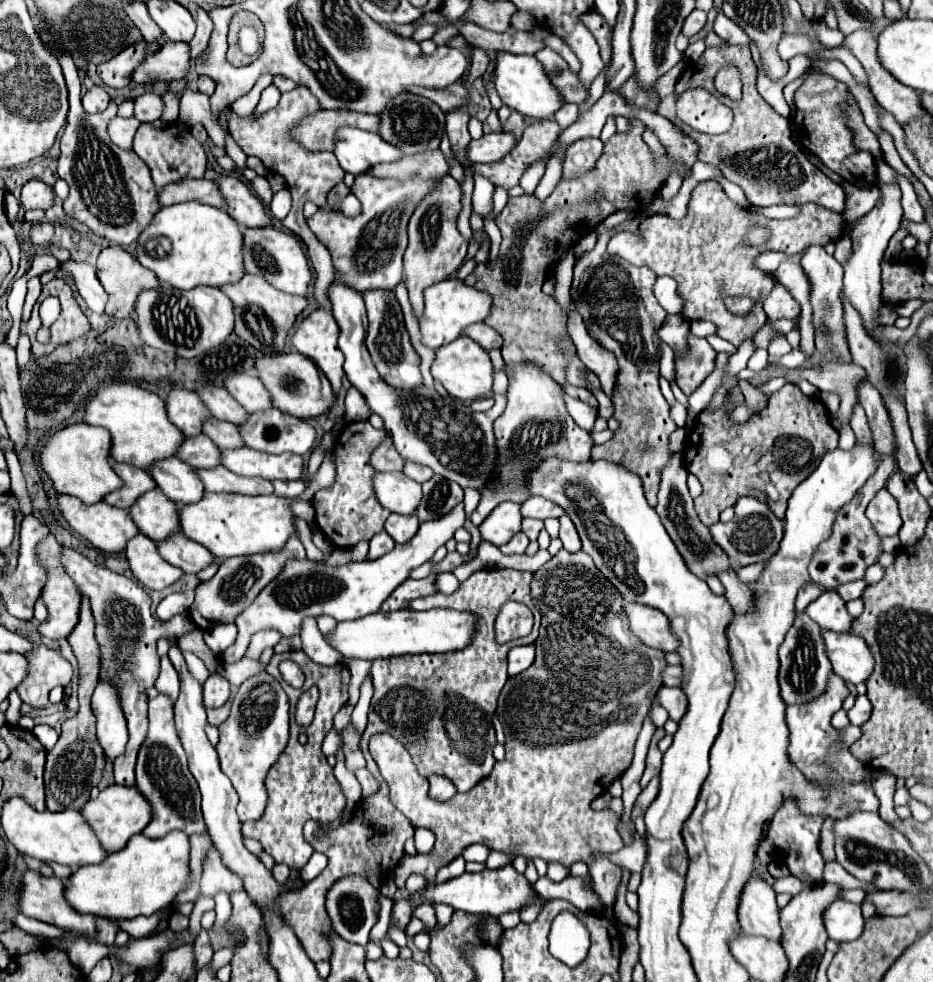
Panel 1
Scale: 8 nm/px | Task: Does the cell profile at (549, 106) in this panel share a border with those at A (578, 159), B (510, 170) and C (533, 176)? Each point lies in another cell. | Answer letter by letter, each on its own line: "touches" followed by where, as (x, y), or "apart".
A: apart
B: touches (542, 119)
C: apart

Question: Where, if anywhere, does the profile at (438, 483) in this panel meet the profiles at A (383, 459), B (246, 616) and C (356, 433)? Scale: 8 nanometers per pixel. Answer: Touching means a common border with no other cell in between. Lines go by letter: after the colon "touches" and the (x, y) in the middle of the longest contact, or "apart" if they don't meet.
A: apart
B: touches (442, 516)
C: apart

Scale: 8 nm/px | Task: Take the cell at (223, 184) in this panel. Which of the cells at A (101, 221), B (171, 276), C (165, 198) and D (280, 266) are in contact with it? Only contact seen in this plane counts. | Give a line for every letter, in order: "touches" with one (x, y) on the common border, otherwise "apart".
A: apart
B: touches (232, 218)
C: touches (220, 193)
D: touches (256, 226)

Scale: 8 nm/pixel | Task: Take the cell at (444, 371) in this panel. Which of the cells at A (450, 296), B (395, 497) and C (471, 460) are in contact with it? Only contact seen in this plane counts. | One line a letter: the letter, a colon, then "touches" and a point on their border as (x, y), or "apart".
A: touches (450, 342)
B: apart
C: touches (457, 398)

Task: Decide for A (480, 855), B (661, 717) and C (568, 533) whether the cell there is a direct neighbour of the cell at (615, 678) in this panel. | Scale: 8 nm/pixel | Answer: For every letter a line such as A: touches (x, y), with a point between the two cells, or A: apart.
A: touches (477, 843)
B: touches (649, 708)
C: touches (569, 551)

